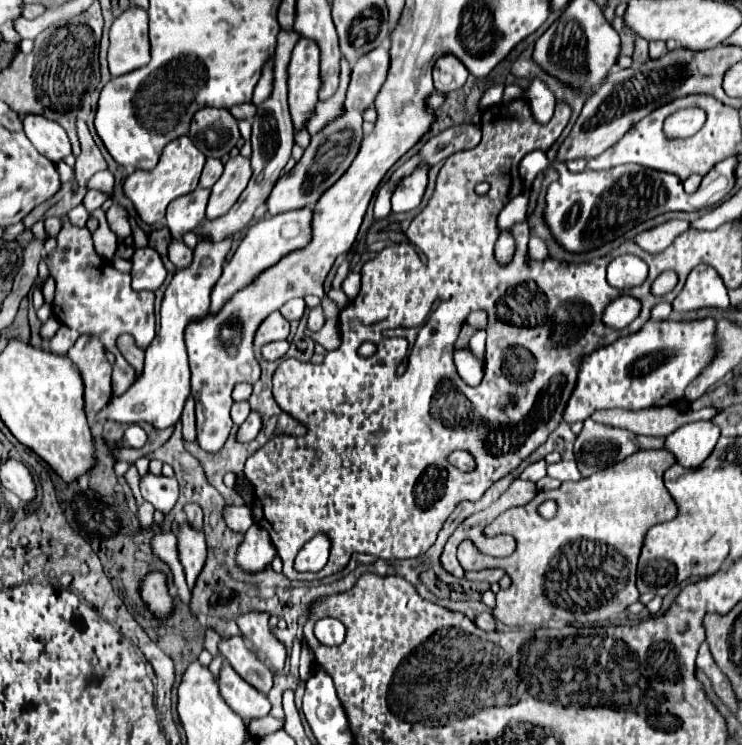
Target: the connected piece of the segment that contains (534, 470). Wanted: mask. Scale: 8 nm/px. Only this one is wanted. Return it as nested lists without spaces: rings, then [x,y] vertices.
[[[537,461],[537,463],[527,465],[527,467],[525,467],[525,471],[519,475],[519,479],[537,483],[537,481],[539,481],[539,479],[543,479],[545,475],[547,475],[547,463],[545,463],[545,461]]]

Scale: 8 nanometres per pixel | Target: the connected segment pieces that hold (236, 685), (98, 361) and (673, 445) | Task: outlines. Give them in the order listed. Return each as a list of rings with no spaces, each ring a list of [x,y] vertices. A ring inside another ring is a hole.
[[[223,665],[219,673],[219,689],[225,703],[243,719],[246,726],[253,719],[265,717],[271,709],[271,703],[263,693],[243,681],[231,665]],[[249,715],[249,717],[247,717]]]
[[[81,335],[69,349],[69,357],[81,371],[85,383],[85,409],[99,413],[113,397],[111,393],[111,363],[105,357],[101,341]]]
[[[695,421],[695,423],[687,423],[687,425],[679,427],[675,433],[671,433],[665,441],[665,449],[669,449],[677,457],[677,463],[681,463],[685,467],[699,467],[711,455],[711,451],[715,449],[715,443],[717,443],[719,437],[721,437],[721,431],[715,423]]]

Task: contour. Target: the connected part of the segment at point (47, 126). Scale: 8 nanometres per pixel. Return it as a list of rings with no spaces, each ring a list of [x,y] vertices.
[[[27,115],[23,119],[23,129],[35,149],[53,163],[63,161],[71,153],[69,137],[55,121],[47,121],[41,115]]]

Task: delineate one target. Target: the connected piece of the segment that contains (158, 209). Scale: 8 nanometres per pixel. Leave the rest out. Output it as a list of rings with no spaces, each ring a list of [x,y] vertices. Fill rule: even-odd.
[[[179,137],[163,149],[163,155],[153,171],[135,171],[133,175],[129,175],[123,183],[123,191],[133,201],[139,217],[147,225],[155,225],[165,219],[165,209],[173,199],[187,195],[197,187],[203,165],[205,155],[193,145],[193,141],[189,137]]]

